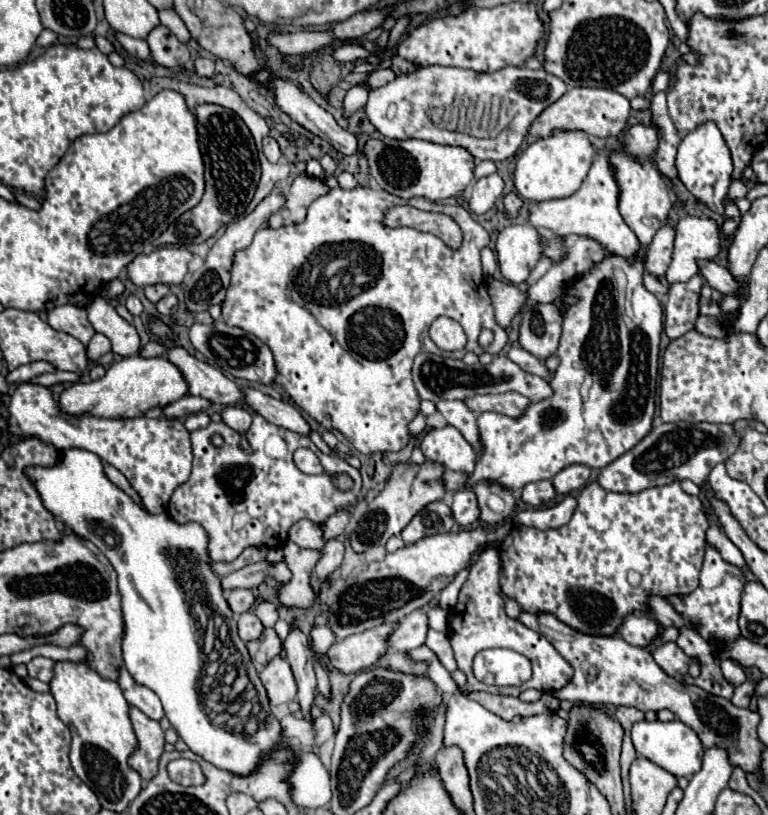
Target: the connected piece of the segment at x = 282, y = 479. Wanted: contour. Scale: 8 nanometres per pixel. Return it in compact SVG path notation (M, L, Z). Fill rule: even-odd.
M254 415L254 423L248 433L250 451L244 451L240 447L240 435L236 431L232 431L224 423L214 423L214 421L208 427L190 433L190 439L192 439L192 453L194 453L192 475L184 485L180 485L174 491L168 505L168 515L176 519L178 523L198 521L200 525L204 525L204 529L210 535L208 551L212 561L232 563L248 545L266 545L270 549L284 547L288 541L288 529L296 521L310 519L314 523L322 523L334 511L354 505L360 495L362 479L354 467L350 467L340 457L324 455L322 451L316 449L316 445L310 439L298 433L292 433L284 427L272 425L262 415ZM212 433L220 433L224 437L224 445L220 449L212 447L210 443ZM268 433L276 433L288 443L288 455L284 459L272 459L264 453L264 441ZM298 447L312 449L320 457L324 473L304 475L304 481L300 483L298 477L302 475L302 471L298 471L298 467L292 461L292 453ZM336 473L348 475L354 481L352 489L348 491L338 489L332 481L332 475ZM240 511L246 511L250 515L250 521L244 529L234 531L232 517Z

